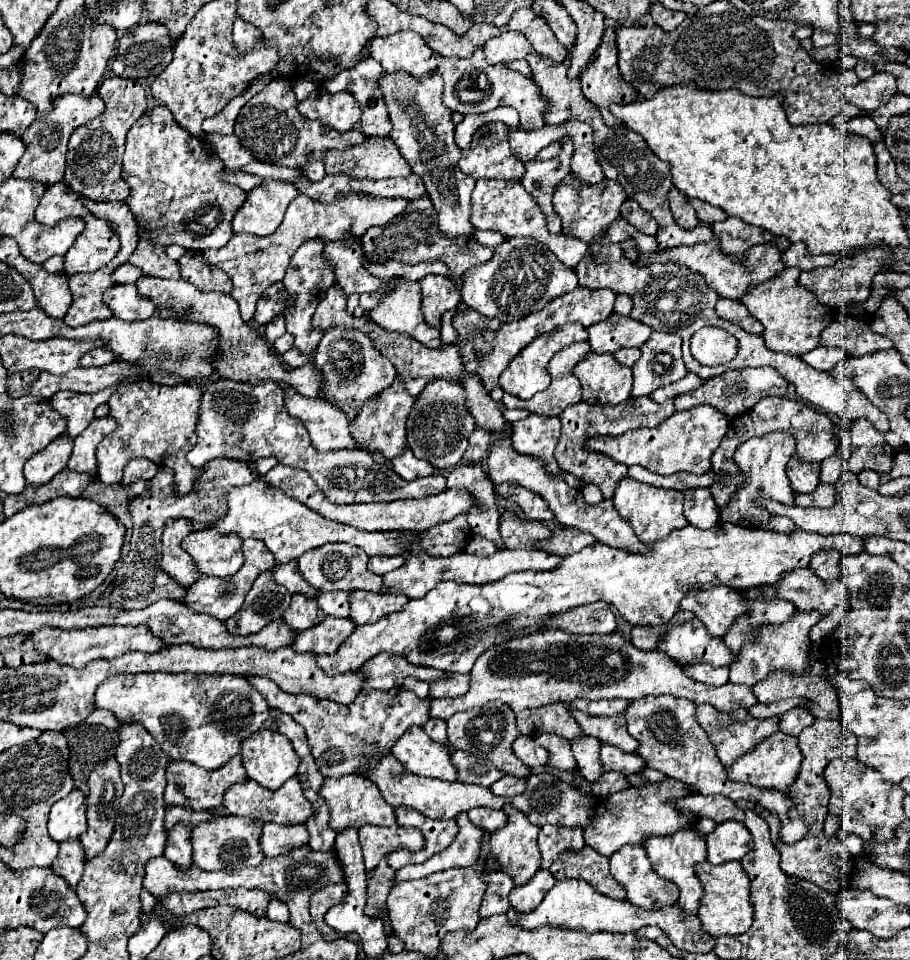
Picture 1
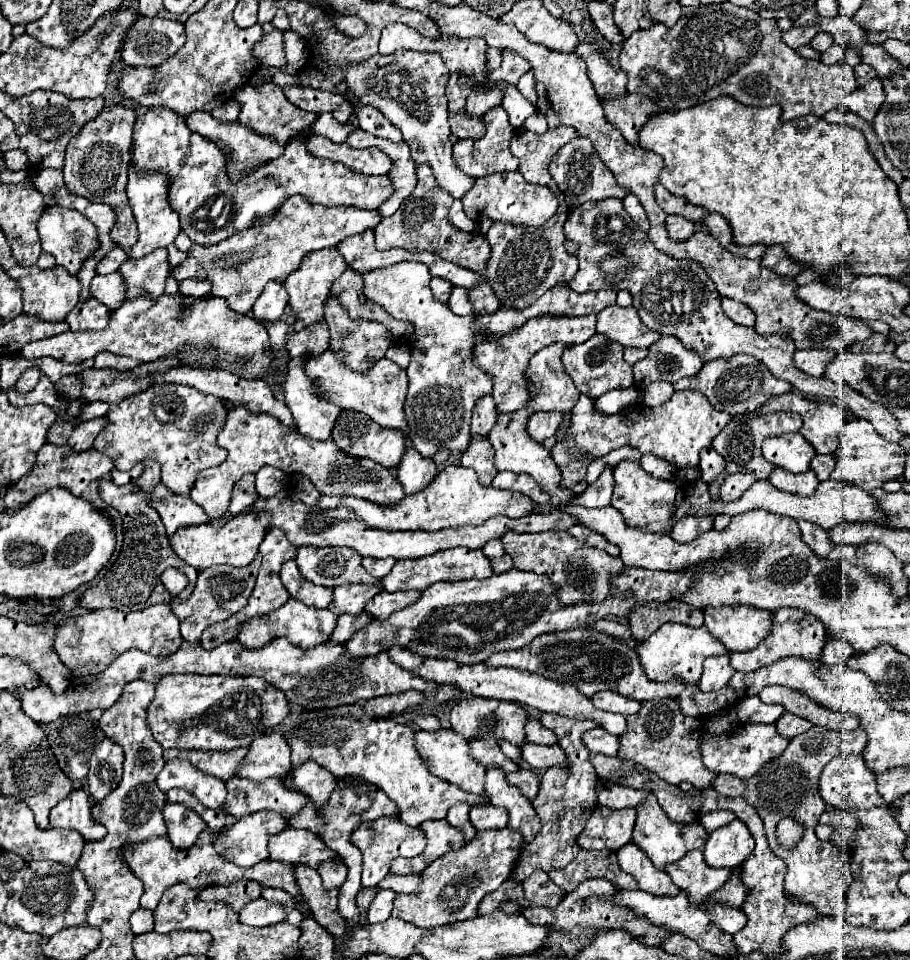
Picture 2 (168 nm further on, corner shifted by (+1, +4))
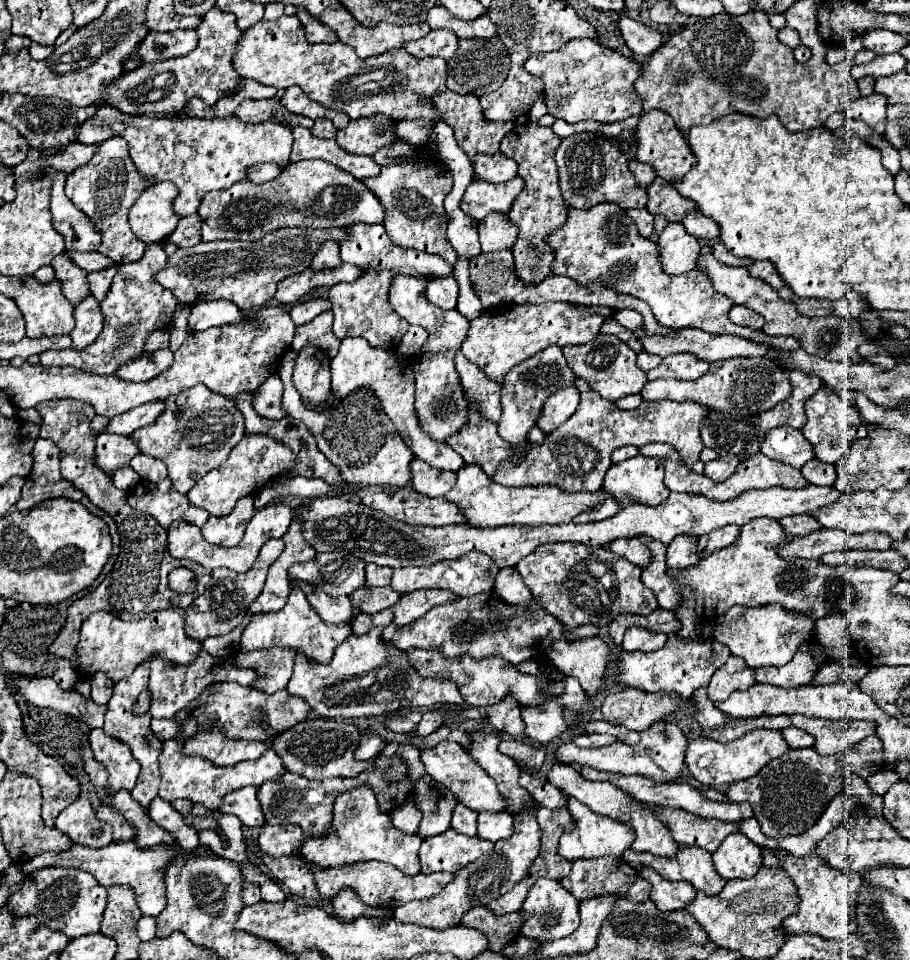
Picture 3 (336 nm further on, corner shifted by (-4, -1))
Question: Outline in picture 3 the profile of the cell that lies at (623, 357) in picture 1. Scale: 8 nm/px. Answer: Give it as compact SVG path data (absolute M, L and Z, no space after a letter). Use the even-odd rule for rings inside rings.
M644 351L638 355L638 367L640 367L642 371L650 371L650 369L658 367L660 363L662 363L662 357L658 357L658 355L644 353Z

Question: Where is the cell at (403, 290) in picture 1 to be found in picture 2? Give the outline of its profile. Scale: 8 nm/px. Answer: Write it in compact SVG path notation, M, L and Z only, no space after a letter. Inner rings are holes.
M399 262L383 270L369 270L363 274L363 294L371 302L383 306L383 310L387 310L387 314L393 318L407 320L415 326L419 344L417 352L411 354L411 364L407 368L409 390L405 398L405 420L409 428L407 440L423 458L433 458L439 450L457 454L467 450L471 442L469 424L475 402L491 394L491 376L485 370L479 370L473 360L477 342L475 330L481 330L485 338L497 340L537 316L587 316L597 314L607 306L615 306L613 290L577 294L569 286L555 286L547 290L547 294L543 294L537 304L525 310L499 308L495 314L485 316L457 316L449 310L447 304L433 300L429 280L431 274L427 266L419 262Z

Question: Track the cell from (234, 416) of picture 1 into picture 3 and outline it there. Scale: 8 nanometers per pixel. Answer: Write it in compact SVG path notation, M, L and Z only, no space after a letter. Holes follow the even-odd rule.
M244 435L244 439L232 449L230 457L218 467L202 477L190 491L188 501L192 501L194 507L206 509L210 515L228 515L232 513L238 499L248 497L256 491L256 487L264 485L266 481L288 473L296 463L296 457L288 447L284 447L280 441L270 439L268 435Z

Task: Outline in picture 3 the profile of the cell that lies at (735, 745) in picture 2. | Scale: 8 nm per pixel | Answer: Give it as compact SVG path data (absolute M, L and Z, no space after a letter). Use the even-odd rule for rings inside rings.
M754 729L746 733L742 739L730 741L730 743L718 743L712 739L698 737L692 741L686 749L686 767L690 775L700 781L706 787L724 787L728 783L750 779L756 775L764 765L768 765L772 759L784 755L788 751L788 743L784 741L780 731L768 731L768 729Z

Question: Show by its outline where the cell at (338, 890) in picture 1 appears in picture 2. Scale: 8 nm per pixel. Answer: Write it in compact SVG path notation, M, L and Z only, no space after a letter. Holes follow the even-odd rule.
M297 866L297 884L301 888L301 894L305 902L309 904L315 920L329 930L333 936L347 936L347 924L345 920L335 912L337 904L337 890L323 890L323 880L319 878L317 870L311 870L309 866Z

